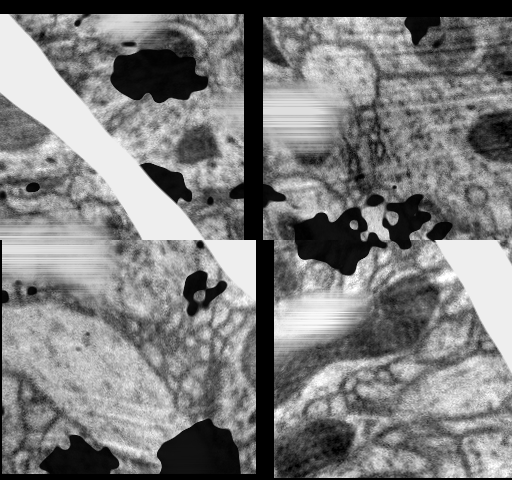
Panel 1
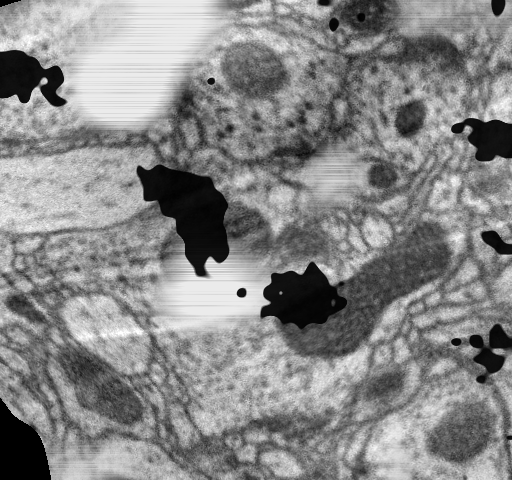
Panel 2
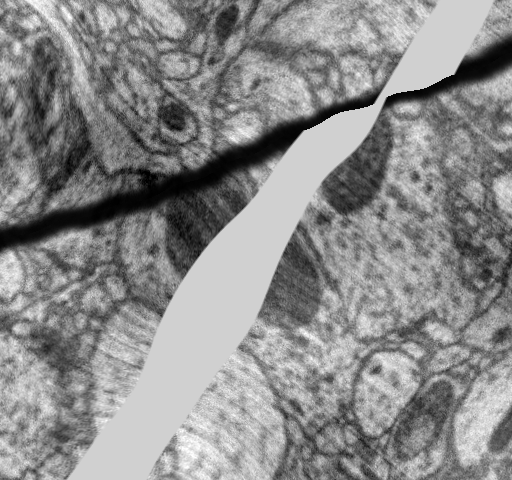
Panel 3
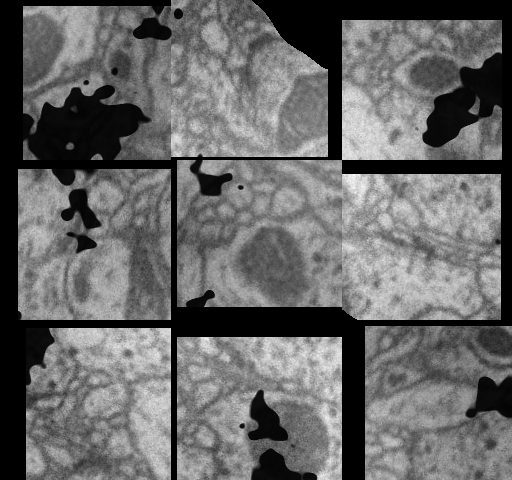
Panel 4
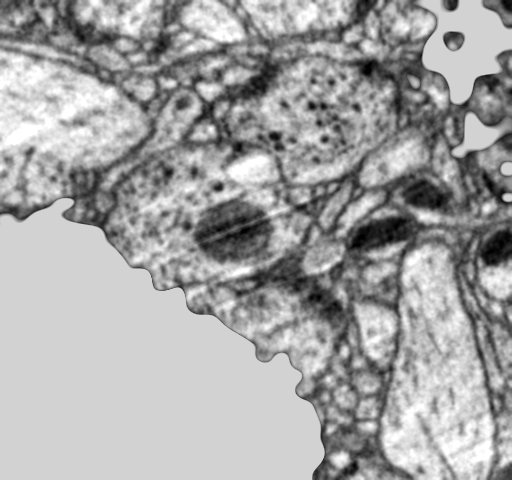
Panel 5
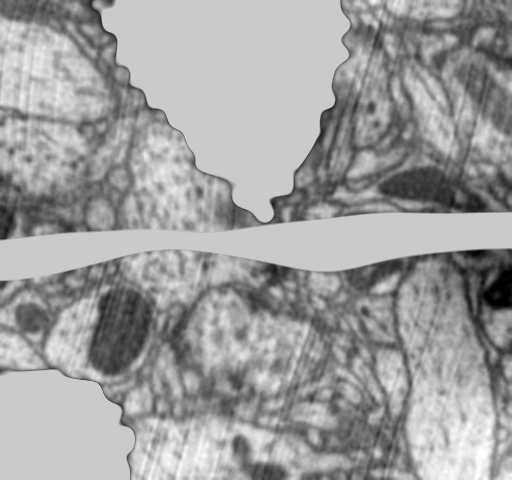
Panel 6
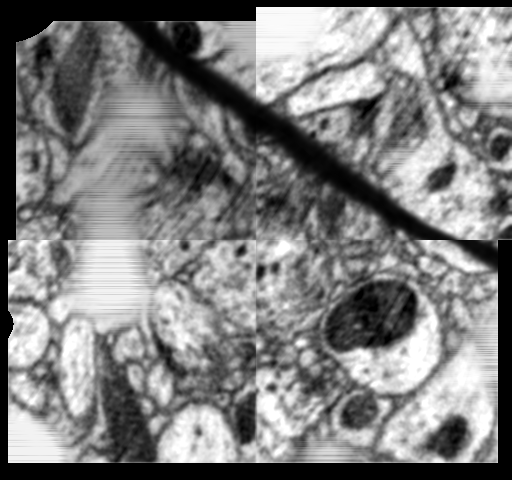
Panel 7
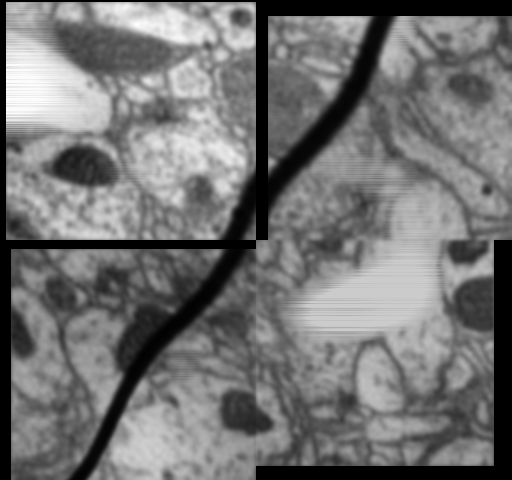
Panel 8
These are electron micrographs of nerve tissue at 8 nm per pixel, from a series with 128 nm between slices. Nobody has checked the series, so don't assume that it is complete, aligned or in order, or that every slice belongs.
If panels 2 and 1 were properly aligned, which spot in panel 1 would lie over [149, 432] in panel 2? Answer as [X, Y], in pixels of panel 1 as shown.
[335, 175]

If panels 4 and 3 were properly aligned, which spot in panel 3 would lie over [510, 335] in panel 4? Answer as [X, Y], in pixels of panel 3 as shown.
[191, 120]

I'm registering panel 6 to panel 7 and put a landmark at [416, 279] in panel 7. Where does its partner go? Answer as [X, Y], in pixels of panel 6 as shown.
[127, 388]

